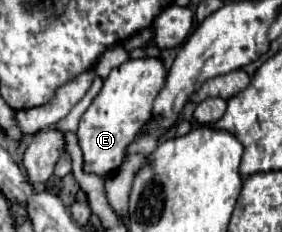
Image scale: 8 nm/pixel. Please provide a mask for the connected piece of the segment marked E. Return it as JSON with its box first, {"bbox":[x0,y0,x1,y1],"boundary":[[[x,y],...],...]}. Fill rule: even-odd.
{"bbox":[77,57,167,175],"boundary":[[[161,57],[129,59],[111,71],[99,95],[83,113],[77,129],[79,145],[83,147],[85,157],[85,171],[107,175],[123,165],[123,161],[127,159],[129,145],[135,141],[143,125],[147,125],[153,117],[153,101],[163,89],[165,77],[167,67]]]}

